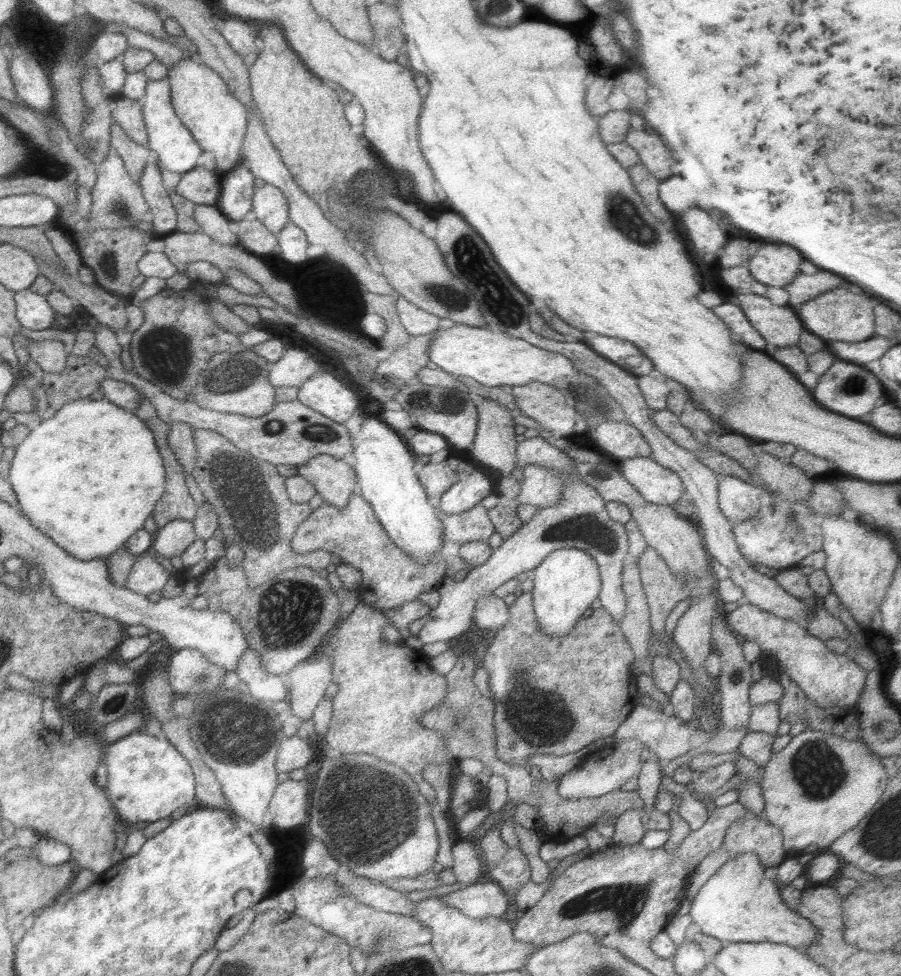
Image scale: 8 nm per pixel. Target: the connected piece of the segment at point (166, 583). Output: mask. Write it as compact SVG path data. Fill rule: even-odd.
M145 552L137 558L137 562L131 566L131 572L127 576L125 588L137 592L137 594L151 594L155 590L169 590L171 578L167 576L167 572L163 570L163 566L157 564L155 556L151 552Z

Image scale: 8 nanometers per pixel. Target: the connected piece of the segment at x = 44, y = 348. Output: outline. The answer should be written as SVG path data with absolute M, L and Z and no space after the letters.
M35 340L29 346L31 360L41 368L43 374L59 374L65 368L69 350L61 342L49 342L49 340Z

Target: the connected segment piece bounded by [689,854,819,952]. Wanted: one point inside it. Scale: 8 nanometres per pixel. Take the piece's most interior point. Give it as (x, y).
(737, 904)

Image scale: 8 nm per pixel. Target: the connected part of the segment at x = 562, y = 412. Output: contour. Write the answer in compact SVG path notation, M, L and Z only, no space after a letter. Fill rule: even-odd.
M529 382L513 386L513 398L519 412L539 422L547 432L559 436L573 434L577 410L567 402L563 390L541 382Z

